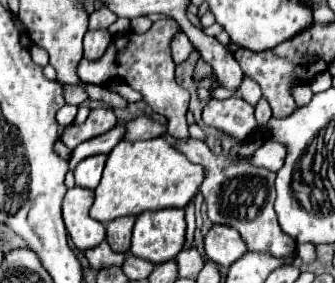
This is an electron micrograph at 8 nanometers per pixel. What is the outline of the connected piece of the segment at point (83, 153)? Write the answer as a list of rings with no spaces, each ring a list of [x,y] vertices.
[[[116,125],[116,127],[110,129],[108,133],[98,135],[98,137],[94,137],[94,139],[90,139],[90,141],[80,143],[80,145],[72,151],[72,155],[70,155],[70,159],[68,159],[70,171],[72,171],[82,159],[86,159],[86,157],[90,157],[90,155],[110,153],[112,147],[122,139],[122,135],[124,135],[124,127],[122,127],[122,125]]]

